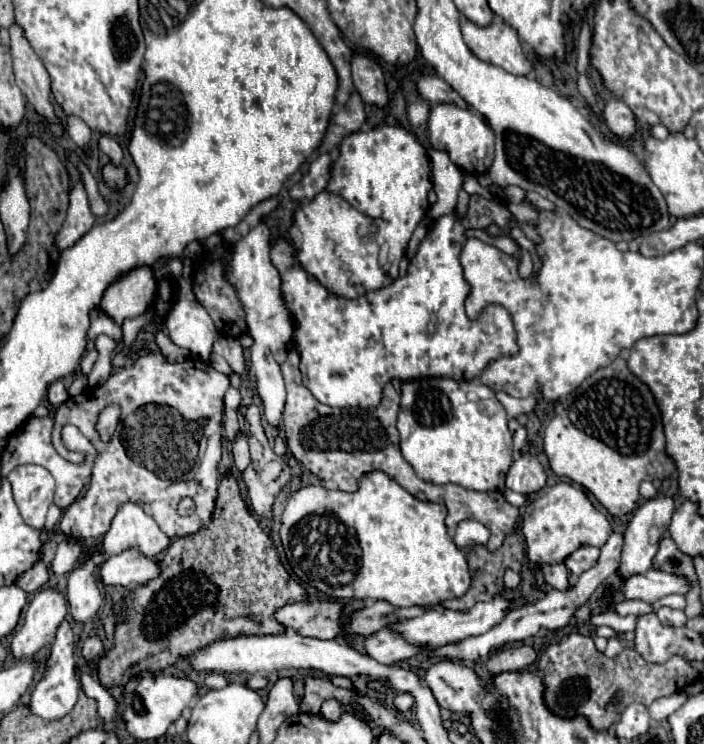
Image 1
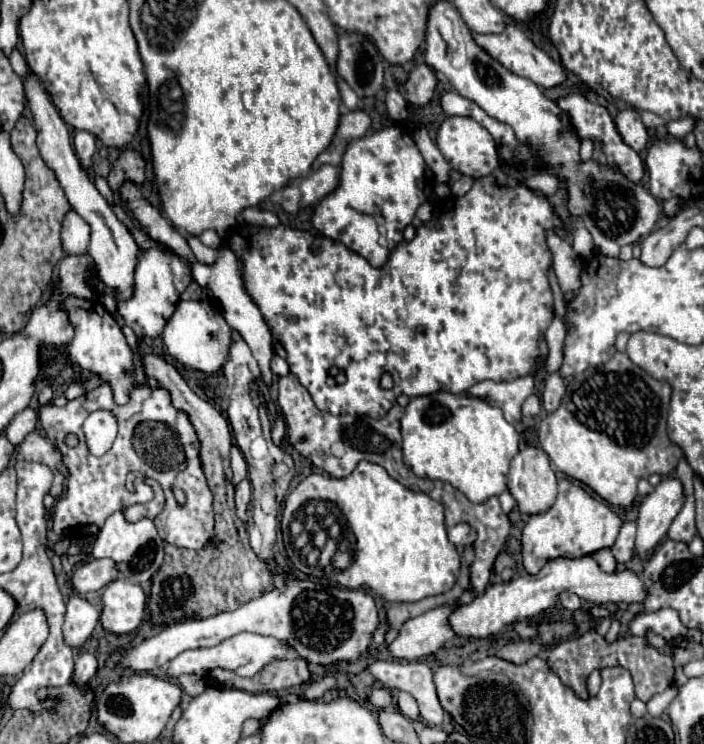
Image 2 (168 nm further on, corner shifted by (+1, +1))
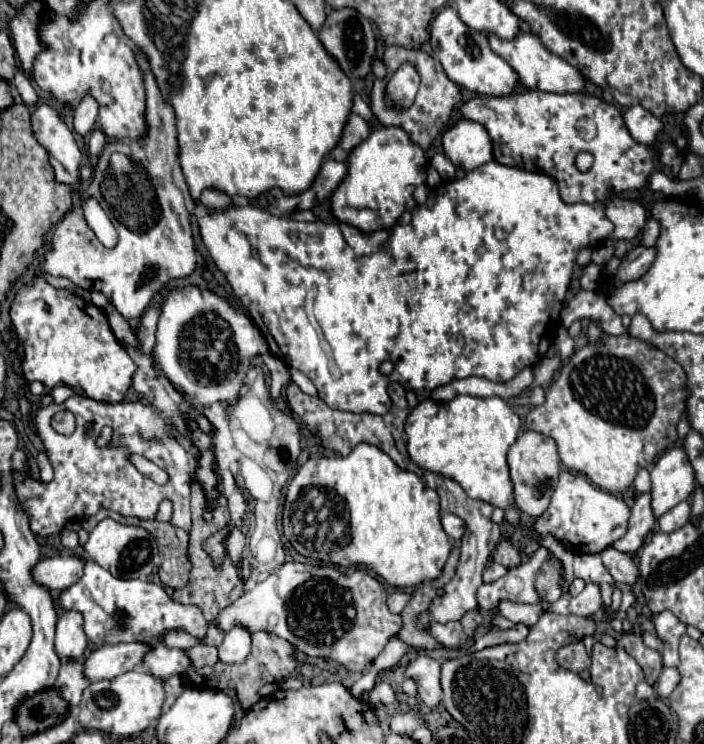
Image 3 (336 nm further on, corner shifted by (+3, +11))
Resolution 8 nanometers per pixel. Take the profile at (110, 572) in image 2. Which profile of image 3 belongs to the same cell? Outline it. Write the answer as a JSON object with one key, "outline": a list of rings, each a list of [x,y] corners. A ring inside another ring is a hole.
{"outline":[[[78,555],[46,557],[34,565],[32,579],[48,591],[64,591],[80,579],[82,569],[84,561]]]}

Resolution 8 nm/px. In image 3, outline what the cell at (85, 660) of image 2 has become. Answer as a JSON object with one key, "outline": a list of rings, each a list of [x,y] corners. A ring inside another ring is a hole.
{"outline":[[[64,661],[60,675],[54,683],[54,689],[58,691],[58,695],[68,703],[68,705],[78,705],[82,691],[88,687],[90,683],[86,681],[84,673],[82,673],[82,663],[80,661]]]}

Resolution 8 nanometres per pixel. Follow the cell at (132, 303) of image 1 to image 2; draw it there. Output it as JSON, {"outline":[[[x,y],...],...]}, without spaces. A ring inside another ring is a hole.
{"outline":[[[28,73],[28,77],[24,79],[24,93],[26,93],[26,99],[28,99],[30,111],[34,115],[34,127],[38,131],[38,141],[36,143],[38,143],[38,149],[42,153],[42,159],[58,175],[58,181],[62,183],[62,189],[66,193],[68,203],[72,205],[72,209],[78,211],[78,215],[82,215],[84,221],[92,229],[88,253],[92,255],[92,259],[94,259],[94,263],[98,267],[98,277],[104,283],[104,287],[116,291],[116,295],[104,293],[102,295],[102,305],[110,313],[116,313],[118,311],[118,301],[126,301],[134,293],[134,271],[136,271],[136,265],[138,265],[140,247],[132,239],[130,231],[122,225],[122,221],[114,215],[114,211],[110,209],[108,201],[98,193],[98,189],[90,181],[88,173],[80,167],[80,161],[78,161],[78,157],[74,153],[74,147],[70,145],[68,125],[60,117],[58,109],[52,105],[50,97],[48,97],[44,85],[42,85],[42,79],[36,73]]]}

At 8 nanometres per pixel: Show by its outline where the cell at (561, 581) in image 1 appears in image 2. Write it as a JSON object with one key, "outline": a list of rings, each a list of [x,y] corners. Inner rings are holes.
{"outline":[[[564,591],[564,593],[560,595],[560,603],[562,603],[562,607],[564,607],[564,609],[576,611],[576,609],[580,607],[580,597],[578,597],[578,595],[574,595],[574,593]]]}

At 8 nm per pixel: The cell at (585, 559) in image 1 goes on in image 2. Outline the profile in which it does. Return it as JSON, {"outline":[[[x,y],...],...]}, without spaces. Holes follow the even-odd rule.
{"outline":[[[600,549],[600,551],[592,553],[590,557],[600,565],[600,569],[602,569],[602,571],[606,571],[606,573],[614,573],[616,563],[614,563],[614,557],[612,557],[610,549]]]}

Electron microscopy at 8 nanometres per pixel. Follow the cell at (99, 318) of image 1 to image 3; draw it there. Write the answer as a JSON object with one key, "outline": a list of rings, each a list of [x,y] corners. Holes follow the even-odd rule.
{"outline":[[[34,277],[32,283],[18,289],[10,319],[18,341],[24,345],[22,373],[28,383],[40,381],[46,389],[68,385],[102,403],[120,403],[124,399],[132,385],[136,363],[118,343],[98,307],[84,303],[66,289],[50,287],[42,277]],[[44,305],[50,305],[50,313],[44,311]]]}

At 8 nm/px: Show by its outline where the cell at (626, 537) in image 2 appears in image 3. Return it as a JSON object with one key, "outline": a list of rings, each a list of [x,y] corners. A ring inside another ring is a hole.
{"outline":[[[642,493],[634,507],[632,507],[632,515],[630,515],[630,523],[628,523],[628,533],[616,541],[612,547],[624,553],[634,553],[638,551],[638,547],[644,543],[644,537],[654,529],[656,517],[652,513],[652,493]]]}

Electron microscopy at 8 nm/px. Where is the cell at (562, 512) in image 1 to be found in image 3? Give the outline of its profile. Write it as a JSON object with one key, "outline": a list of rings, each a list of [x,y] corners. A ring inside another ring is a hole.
{"outline":[[[564,471],[560,473],[560,481],[552,495],[550,507],[536,519],[534,533],[540,537],[554,535],[568,551],[578,555],[600,553],[626,535],[628,519],[630,509],[620,497],[596,487],[580,473]]]}

